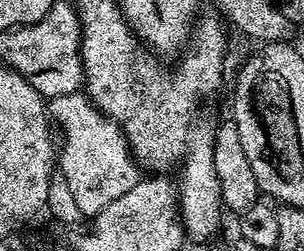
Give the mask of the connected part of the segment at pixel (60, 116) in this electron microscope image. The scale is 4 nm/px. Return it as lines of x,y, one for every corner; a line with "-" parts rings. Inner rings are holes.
82,93
59,95
47,100
47,105
53,124
59,134
64,134
64,143
62,139
58,147
58,170
65,175
75,204
85,217
97,215
112,201
118,201
122,193
130,193
138,182
138,168
120,126
107,119

